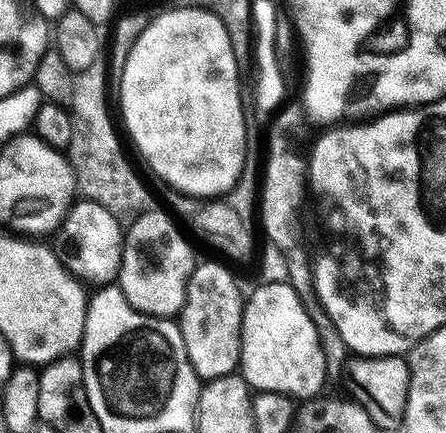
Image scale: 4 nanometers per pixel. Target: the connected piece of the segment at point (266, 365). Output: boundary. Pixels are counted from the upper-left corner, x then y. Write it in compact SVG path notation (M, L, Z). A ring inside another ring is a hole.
M263 282L260 285L252 290L251 296L249 292L243 305L239 347L239 368L243 379L255 392L276 392L292 398L318 397L324 391L323 383L329 369L317 338L317 326L287 282Z

